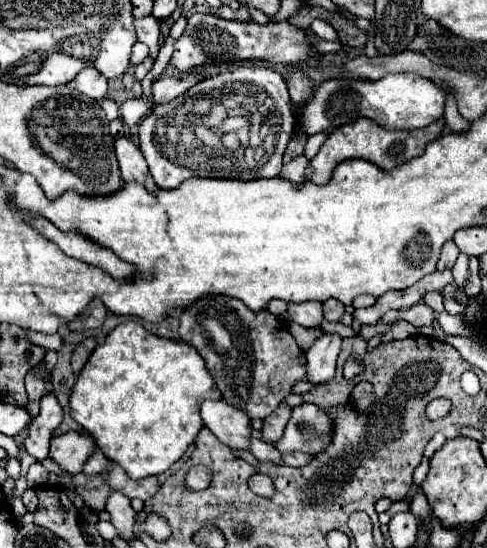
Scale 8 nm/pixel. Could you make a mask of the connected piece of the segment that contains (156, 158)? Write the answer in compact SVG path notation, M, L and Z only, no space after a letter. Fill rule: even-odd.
M262 68L262 82L260 86L264 92L274 100L276 108L282 114L282 126L276 134L274 148L268 150L256 150L256 162L252 166L238 166L234 160L234 154L228 148L214 148L214 142L204 144L202 140L202 120L200 120L200 102L202 102L202 84L196 84L190 88L184 96L178 96L176 100L168 104L156 104L152 112L142 120L138 126L138 146L144 152L146 164L150 168L150 174L158 188L178 188L184 180L194 176L214 176L214 178L240 178L240 180L252 180L252 178L278 178L282 168L282 156L284 150L296 130L296 116L290 106L290 96L284 84L284 78L270 70Z

